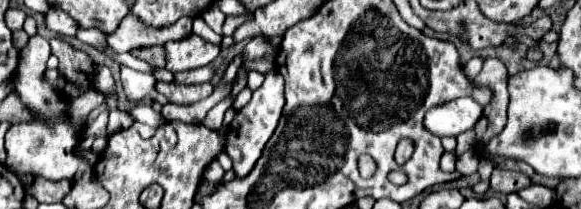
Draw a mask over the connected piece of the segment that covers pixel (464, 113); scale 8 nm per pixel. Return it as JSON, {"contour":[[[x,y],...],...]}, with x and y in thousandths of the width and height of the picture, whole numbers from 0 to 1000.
{"contour":[[[795,459],[788,488],[768,488],[737,526],[730,593],[750,651],[788,651],[809,622],[830,565],[830,507],[812,459]]]}

